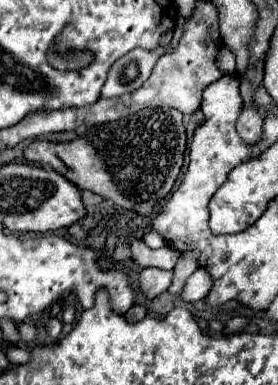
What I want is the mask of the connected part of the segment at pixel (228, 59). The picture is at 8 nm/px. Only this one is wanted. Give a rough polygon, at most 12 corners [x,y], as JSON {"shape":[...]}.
{"shape":[[228,47],[218,51],[216,63],[224,73],[235,73],[234,54]]}

